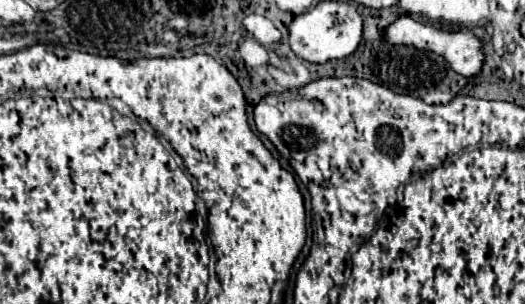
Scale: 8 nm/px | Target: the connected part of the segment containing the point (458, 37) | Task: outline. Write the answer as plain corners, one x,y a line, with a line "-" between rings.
400,17
396,23
392,23
388,27
388,39
390,43
394,45
412,45
420,50
434,51
438,55
442,55
450,67
464,75
464,77
476,77
482,73
482,67
484,67
484,47
482,47
482,41
468,29
458,29
458,31
442,31
442,29
436,29
432,25
416,21
412,17

